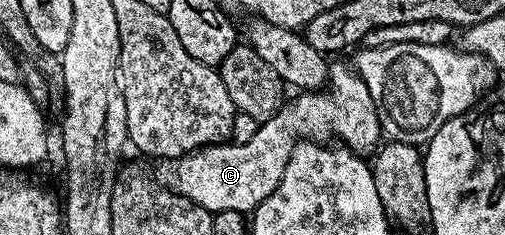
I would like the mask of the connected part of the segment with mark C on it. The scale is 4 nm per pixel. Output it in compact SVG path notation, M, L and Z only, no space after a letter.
M333 60L329 62L329 76L327 89L322 88L316 92L301 92L296 96L290 97L271 120L260 123L255 132L255 136L246 143L233 142L232 144L218 144L216 146L202 146L199 150L192 150L181 158L163 158L156 163L156 181L174 190L176 194L181 194L195 204L207 208L209 213L214 215L219 212L234 210L240 214L248 215L257 209L271 192L283 180L285 165L289 162L289 157L293 147L302 140L325 140L328 134L334 134L337 138L342 138L344 145L358 156L376 155L383 142L383 127L381 115L377 113L377 106L371 100L371 92L367 84L357 74L352 65L344 66L343 63Z

